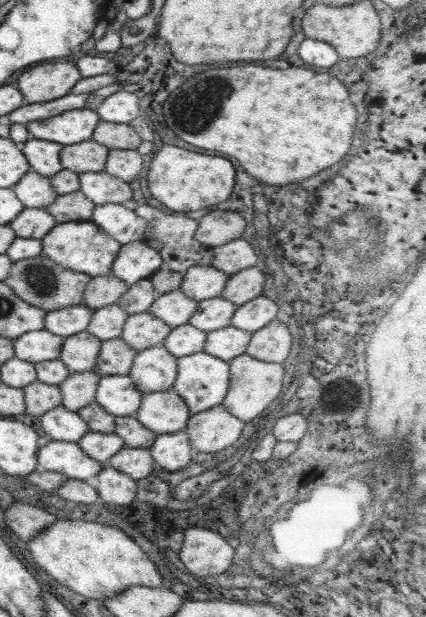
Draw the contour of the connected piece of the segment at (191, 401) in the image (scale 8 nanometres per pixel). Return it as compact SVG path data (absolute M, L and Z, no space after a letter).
M200 351L193 355L177 358L177 378L172 389L189 407L190 415L220 406L227 394L230 381L229 363Z

